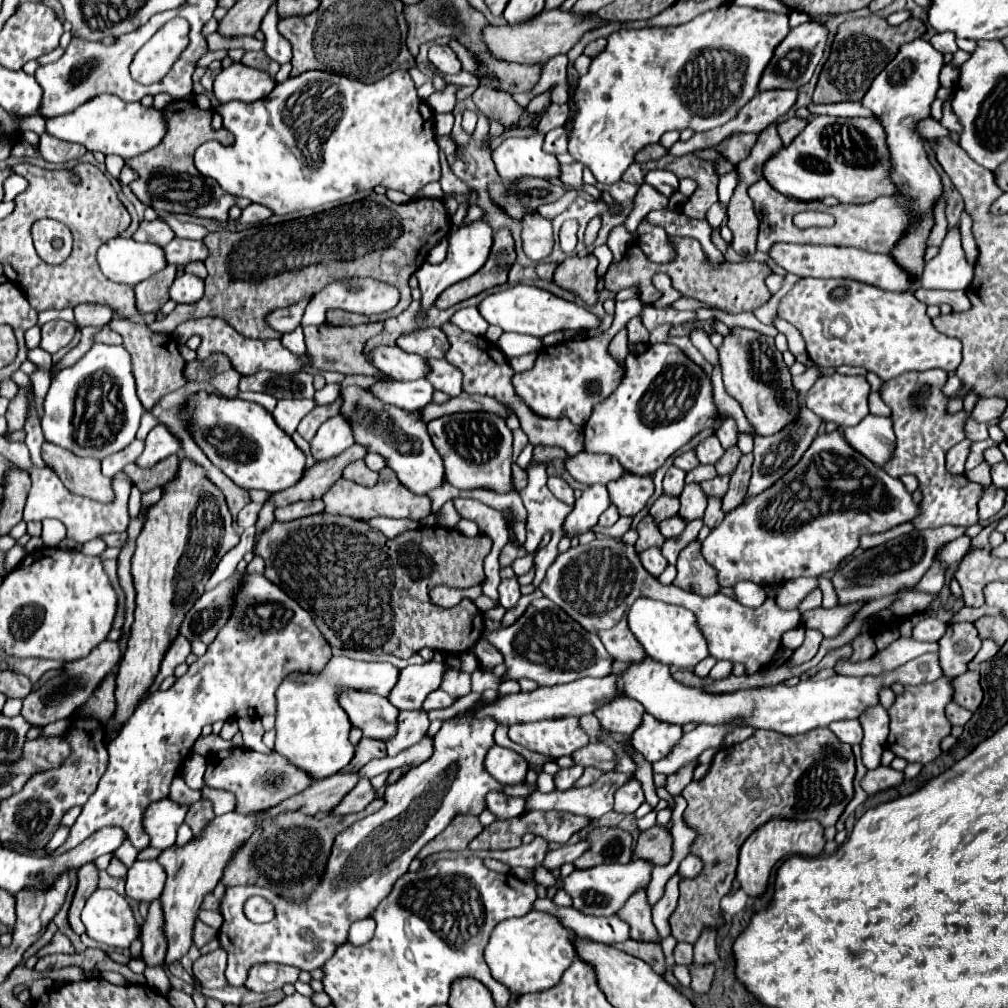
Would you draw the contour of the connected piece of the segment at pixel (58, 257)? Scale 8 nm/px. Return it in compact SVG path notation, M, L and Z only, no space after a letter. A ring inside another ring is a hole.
M41 219L33 225L33 241L41 259L49 265L57 265L65 261L71 253L71 231L53 219Z

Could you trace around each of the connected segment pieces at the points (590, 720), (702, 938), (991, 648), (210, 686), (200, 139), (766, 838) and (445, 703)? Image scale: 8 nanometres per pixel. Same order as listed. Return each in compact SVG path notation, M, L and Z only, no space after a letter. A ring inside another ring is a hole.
M585 715L585 717L579 717L579 725L581 725L581 729L589 735L589 739L591 739L591 741L597 741L597 735L603 731L595 715Z
M707 927L701 931L697 943L693 945L695 951L695 965L705 965L705 963L715 963L717 961L717 947L715 947L715 929Z
M987 637L987 639L983 641L983 645L981 645L979 653L975 655L975 659L971 661L971 665L969 665L969 667L971 667L971 669L975 669L975 665L977 665L977 663L981 663L981 661L985 661L985 659L993 657L997 651L999 651L999 645Z
M245 573L241 583L233 595L231 617L219 629L207 653L191 663L189 671L173 687L151 693L117 737L109 741L109 767L95 793L83 805L69 839L53 855L73 849L103 827L121 827L135 849L149 845L149 837L141 829L141 813L145 805L167 797L169 785L189 757L201 729L217 719L275 713L275 691L283 677L293 671L319 671L329 661L329 643L321 637L305 609L265 579L265 575Z
M173 99L169 105L163 107L163 113L165 113L165 121L167 121L167 133L165 133L163 141L157 147L127 161L139 175L133 183L129 183L129 187L137 195L137 199L159 211L187 213L187 215L207 217L207 219L215 219L215 221L227 221L227 217L229 217L227 213L233 205L239 205L241 209L247 207L251 201L229 195L227 191L221 189L221 185L217 185L217 181L201 175L193 165L193 151L201 143L205 143L209 139L217 139L225 145L233 143L233 135L225 127L221 127L217 131L211 127L213 109L201 109L189 99Z
M775 817L771 821L767 821L765 825L761 825L759 829L755 829L747 841L743 843L741 851L739 851L739 865L737 865L737 879L739 885L745 889L747 895L763 895L771 869L773 865L789 855L805 855L805 857L819 857L823 853L825 847L825 835L823 835L823 825L811 819L799 821L799 819L783 819L783 817Z
M437 689L437 691L433 691L433 693L427 697L427 701L423 701L423 711L431 711L431 709L443 709L443 707L449 707L453 701L455 701L455 697L451 697L451 695L447 695L445 691Z

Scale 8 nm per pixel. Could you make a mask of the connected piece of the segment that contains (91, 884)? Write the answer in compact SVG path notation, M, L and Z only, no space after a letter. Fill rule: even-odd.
M89 863L89 865L83 865L81 869L77 869L77 889L75 889L69 913L67 913L69 925L77 935L85 933L85 927L83 927L79 915L81 915L81 909L83 909L85 901L93 893L93 889L97 889L97 869L95 869L93 863Z

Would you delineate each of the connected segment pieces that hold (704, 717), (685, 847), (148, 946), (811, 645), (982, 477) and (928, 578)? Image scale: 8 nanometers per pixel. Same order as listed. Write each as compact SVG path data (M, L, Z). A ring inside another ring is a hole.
M925 653L893 671L885 671L879 675L865 677L849 677L849 675L833 675L825 681L799 681L795 687L787 685L771 685L759 689L743 689L727 695L713 695L701 689L685 687L677 683L669 667L651 661L633 663L625 673L621 673L621 685L625 685L625 695L639 701L647 713L651 713L659 721L685 725L689 721L697 723L725 723L733 717L743 717L747 725L757 729L771 729L785 735L801 735L805 731L827 727L833 721L841 719L857 719L869 707L879 705L879 693L893 683L901 685L921 685L939 679L941 667L937 653Z
M675 795L675 809L673 809L673 843L675 843L675 853L673 859L681 861L687 853L689 853L689 845L695 841L697 833L693 829L689 829L683 821L683 811L687 809L687 801L681 795Z
M161 899L149 903L149 911L141 929L143 939L143 961L147 965L161 965L167 955L167 937L165 937L165 917Z
M807 629L807 635L805 635L803 645L801 645L799 649L793 651L793 655L785 661L785 665L789 663L789 667L795 667L795 665L801 665L801 663L813 659L815 653L817 653L817 649L819 649L821 639L823 639L823 635L821 635L819 631L815 631L815 629Z
M983 461L972 471L966 472L965 475L968 479L971 479L971 481L975 481L985 488L992 483L990 470L990 465L986 461Z
M943 547L937 549L935 557L933 557L933 563L931 563L931 569L925 573L925 577L919 581L917 589L919 591L929 591L929 593L937 593L941 591L943 583L945 583L945 573L947 573L947 565L939 559L939 553L941 553Z

